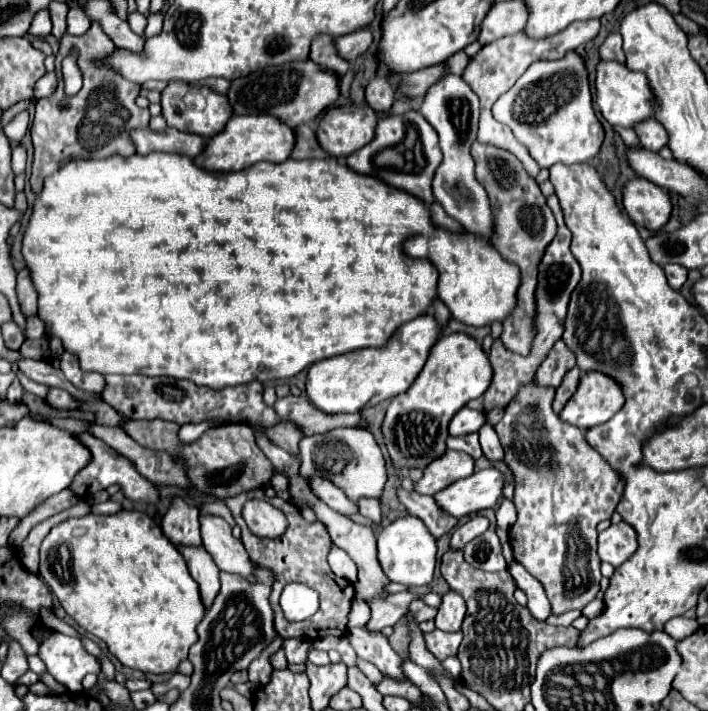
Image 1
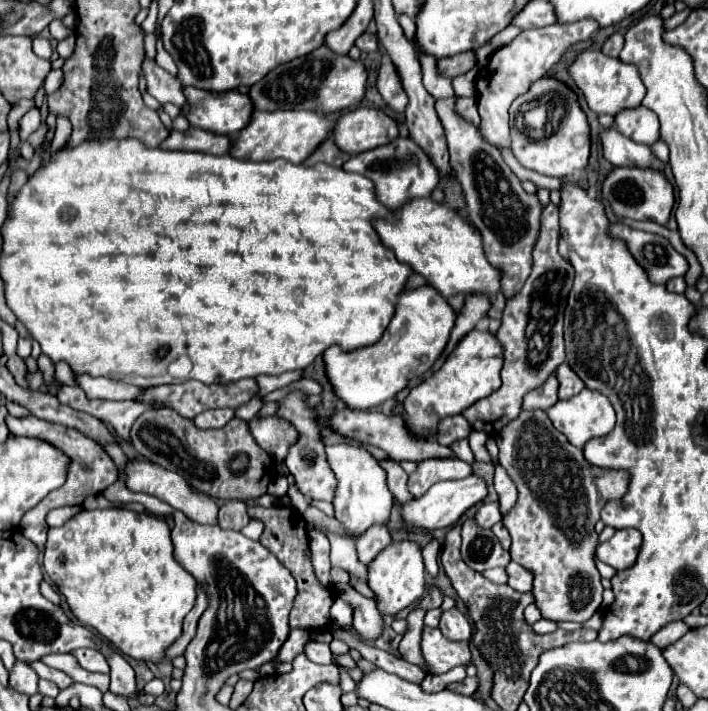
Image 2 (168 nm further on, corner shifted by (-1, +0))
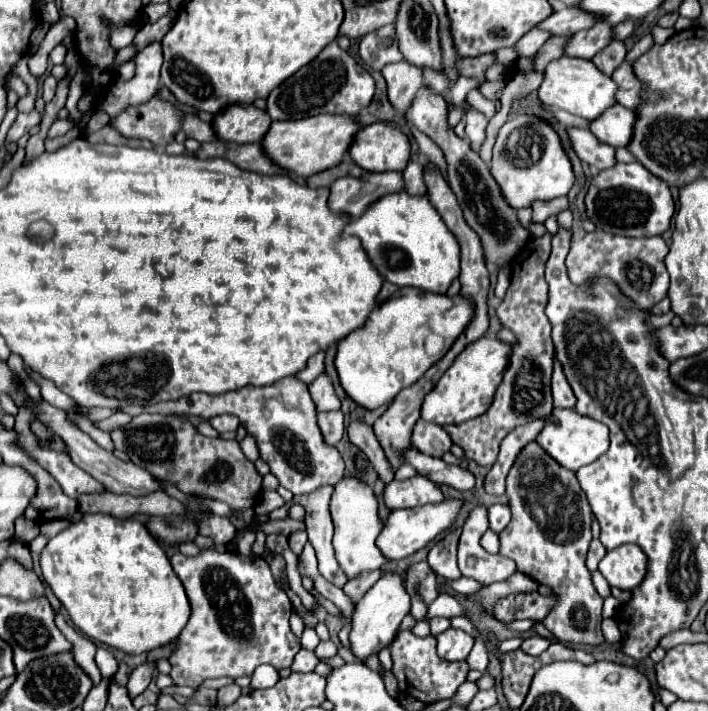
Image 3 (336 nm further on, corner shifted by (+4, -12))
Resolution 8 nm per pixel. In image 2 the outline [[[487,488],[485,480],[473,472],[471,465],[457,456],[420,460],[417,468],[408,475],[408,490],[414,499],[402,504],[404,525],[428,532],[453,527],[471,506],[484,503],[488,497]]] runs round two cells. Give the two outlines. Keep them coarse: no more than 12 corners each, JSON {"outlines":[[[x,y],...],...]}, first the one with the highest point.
{"outlines":[[[457,456],[426,458],[408,475],[414,498],[438,482],[472,476]],[[472,476],[434,484],[402,504],[407,528],[456,525],[484,503],[487,484]]]}

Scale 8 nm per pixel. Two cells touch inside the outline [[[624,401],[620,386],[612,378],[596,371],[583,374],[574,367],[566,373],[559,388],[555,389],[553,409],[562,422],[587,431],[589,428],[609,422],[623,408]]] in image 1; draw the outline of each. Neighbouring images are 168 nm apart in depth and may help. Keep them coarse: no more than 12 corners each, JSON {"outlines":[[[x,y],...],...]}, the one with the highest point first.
{"outlines":[[[570,369],[555,389],[553,409],[556,415],[576,393],[582,374]],[[600,372],[582,374],[557,414],[583,431],[623,408],[618,384]]]}

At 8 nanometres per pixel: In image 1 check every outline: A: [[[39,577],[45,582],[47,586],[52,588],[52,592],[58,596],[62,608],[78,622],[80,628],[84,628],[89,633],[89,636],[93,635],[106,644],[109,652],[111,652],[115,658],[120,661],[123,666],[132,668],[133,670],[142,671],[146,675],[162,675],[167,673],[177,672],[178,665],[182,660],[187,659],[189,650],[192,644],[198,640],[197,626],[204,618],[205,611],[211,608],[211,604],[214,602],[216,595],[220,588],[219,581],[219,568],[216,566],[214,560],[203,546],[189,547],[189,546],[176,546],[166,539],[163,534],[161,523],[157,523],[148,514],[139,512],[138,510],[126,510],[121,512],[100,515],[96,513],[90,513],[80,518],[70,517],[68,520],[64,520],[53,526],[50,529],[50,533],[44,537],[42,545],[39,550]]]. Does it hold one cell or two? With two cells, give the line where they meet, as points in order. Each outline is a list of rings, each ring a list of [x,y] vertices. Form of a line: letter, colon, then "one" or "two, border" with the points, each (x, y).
A: two, border (177, 547), (189, 575), (197, 584), (201, 604), (205, 610)

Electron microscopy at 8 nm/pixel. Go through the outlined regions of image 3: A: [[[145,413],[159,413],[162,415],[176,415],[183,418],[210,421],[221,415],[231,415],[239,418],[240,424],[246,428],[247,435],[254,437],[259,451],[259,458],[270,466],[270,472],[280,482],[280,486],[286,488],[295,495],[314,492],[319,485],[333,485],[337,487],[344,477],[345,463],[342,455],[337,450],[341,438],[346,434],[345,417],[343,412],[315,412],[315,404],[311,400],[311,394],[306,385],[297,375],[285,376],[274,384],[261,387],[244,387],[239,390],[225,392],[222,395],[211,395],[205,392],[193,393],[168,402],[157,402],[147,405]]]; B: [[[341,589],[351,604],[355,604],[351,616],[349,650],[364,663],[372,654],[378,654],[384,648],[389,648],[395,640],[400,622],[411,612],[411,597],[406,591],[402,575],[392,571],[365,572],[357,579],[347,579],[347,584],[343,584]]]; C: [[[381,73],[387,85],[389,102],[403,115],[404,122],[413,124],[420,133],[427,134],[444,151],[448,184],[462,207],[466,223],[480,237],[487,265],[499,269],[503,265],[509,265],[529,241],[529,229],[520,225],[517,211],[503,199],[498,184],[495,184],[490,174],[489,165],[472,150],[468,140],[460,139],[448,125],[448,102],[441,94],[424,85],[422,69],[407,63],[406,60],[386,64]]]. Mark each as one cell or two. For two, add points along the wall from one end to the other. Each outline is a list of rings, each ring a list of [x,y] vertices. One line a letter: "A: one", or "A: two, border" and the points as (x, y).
A: two, border (317, 413), (316, 423), (321, 431), (322, 439), (326, 444), (336, 447)
B: two, border (382, 572), (368, 589), (355, 605)
C: two, border (423, 85), (417, 90), (402, 114)

